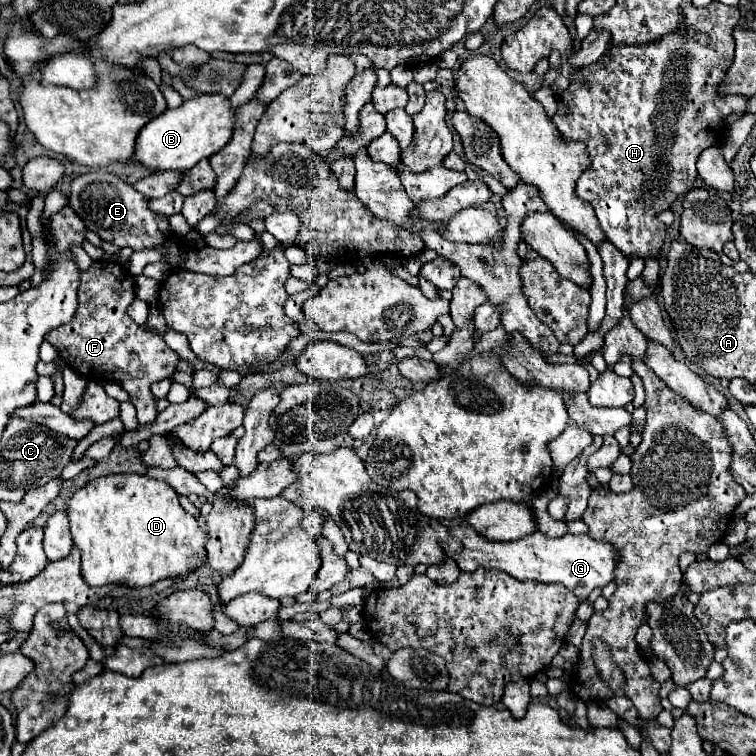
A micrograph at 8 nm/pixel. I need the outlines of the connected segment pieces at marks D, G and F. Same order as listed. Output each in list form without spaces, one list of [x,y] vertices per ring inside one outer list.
[[[140,473],[92,479],[68,499],[74,545],[82,551],[82,577],[92,587],[126,583],[146,587],[166,577],[200,569],[206,559],[206,533],[178,503],[178,493],[164,481]]]
[[[466,521],[452,527],[450,535],[454,535],[462,543],[462,551],[446,551],[446,555],[456,561],[460,571],[472,571],[476,567],[484,567],[484,569],[500,569],[520,581],[562,583],[568,589],[572,589],[580,601],[588,599],[594,587],[604,587],[606,583],[614,581],[614,567],[618,553],[614,551],[614,547],[610,547],[610,543],[596,541],[588,535],[568,533],[564,537],[550,539],[544,533],[536,531],[532,535],[526,535],[524,539],[500,543],[486,539],[484,535],[474,531],[474,527],[468,525]]]
[[[94,261],[88,271],[80,273],[78,311],[70,323],[50,331],[46,341],[52,343],[64,363],[86,381],[116,381],[132,397],[138,411],[138,423],[154,423],[158,411],[150,385],[168,379],[178,365],[178,355],[160,335],[140,329],[128,317],[128,305],[134,301],[134,275],[116,261]]]

